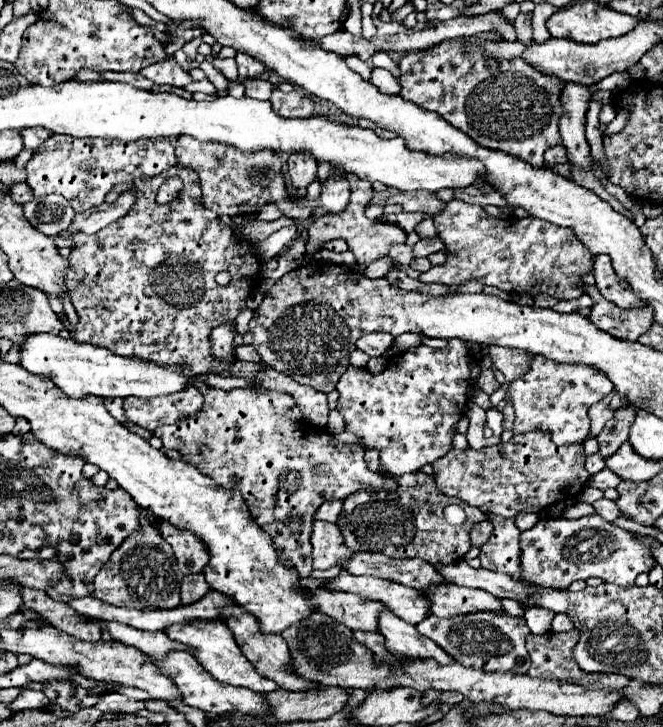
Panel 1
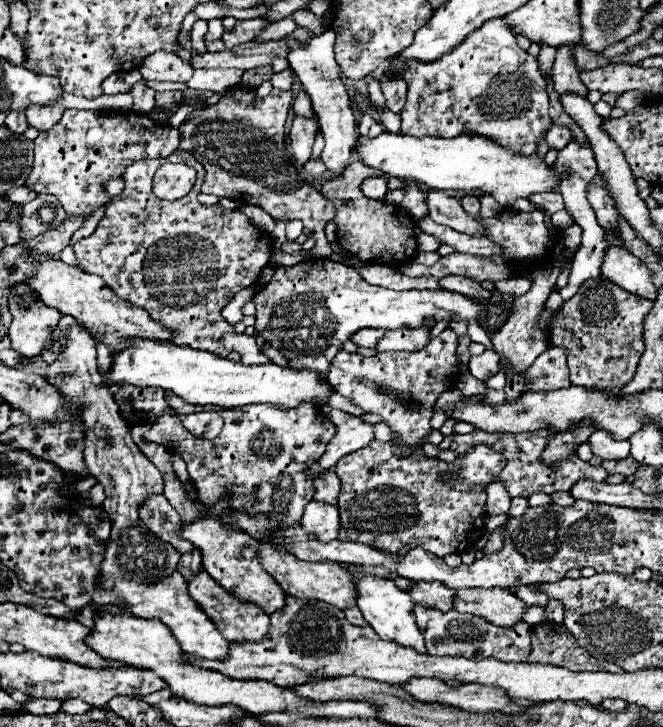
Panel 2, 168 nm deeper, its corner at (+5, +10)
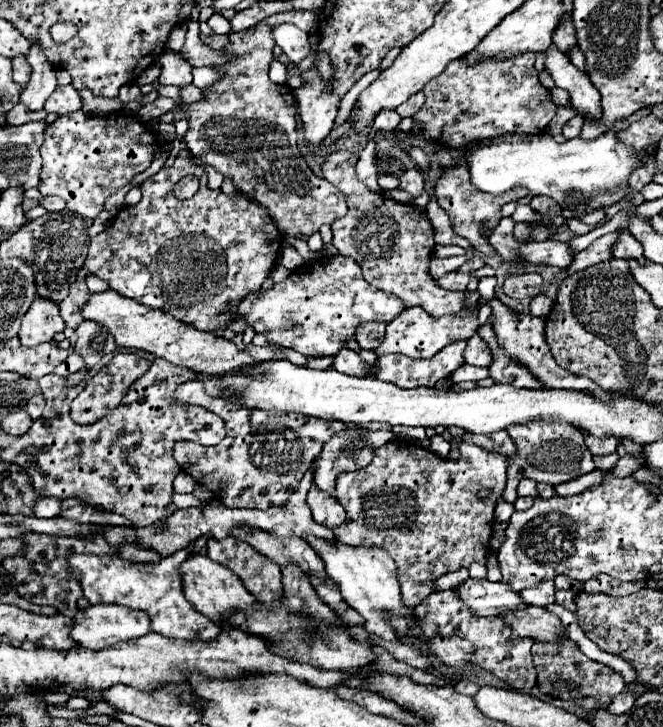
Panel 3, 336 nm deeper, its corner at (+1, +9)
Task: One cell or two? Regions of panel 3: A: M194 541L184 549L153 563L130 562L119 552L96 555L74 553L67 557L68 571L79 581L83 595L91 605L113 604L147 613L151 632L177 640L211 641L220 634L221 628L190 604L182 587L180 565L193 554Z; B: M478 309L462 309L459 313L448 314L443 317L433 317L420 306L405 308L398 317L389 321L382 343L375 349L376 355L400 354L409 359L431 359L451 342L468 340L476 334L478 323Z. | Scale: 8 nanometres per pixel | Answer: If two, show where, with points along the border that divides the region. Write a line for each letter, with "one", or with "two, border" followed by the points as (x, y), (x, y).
A: one
B: one

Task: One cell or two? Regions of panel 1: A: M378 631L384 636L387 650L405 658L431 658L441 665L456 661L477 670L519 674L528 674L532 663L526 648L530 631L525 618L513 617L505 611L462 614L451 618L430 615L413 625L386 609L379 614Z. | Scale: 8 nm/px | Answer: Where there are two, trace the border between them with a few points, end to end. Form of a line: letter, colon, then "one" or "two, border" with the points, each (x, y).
A: two, border (416, 625), (415, 627), (421, 633), (434, 641), (454, 660)

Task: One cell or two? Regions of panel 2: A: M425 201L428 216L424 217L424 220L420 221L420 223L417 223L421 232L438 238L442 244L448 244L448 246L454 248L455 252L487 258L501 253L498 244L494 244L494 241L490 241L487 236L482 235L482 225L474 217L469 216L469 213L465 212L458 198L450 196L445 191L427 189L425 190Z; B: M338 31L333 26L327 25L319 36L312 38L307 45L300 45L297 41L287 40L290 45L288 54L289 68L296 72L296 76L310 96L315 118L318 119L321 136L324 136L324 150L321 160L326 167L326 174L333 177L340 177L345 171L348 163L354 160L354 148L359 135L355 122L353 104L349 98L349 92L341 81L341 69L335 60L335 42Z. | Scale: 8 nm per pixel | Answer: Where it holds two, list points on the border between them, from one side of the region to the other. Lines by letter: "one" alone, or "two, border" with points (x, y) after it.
A: two, border (428, 216), (435, 222), (451, 227), (455, 231), (481, 234)
B: one

